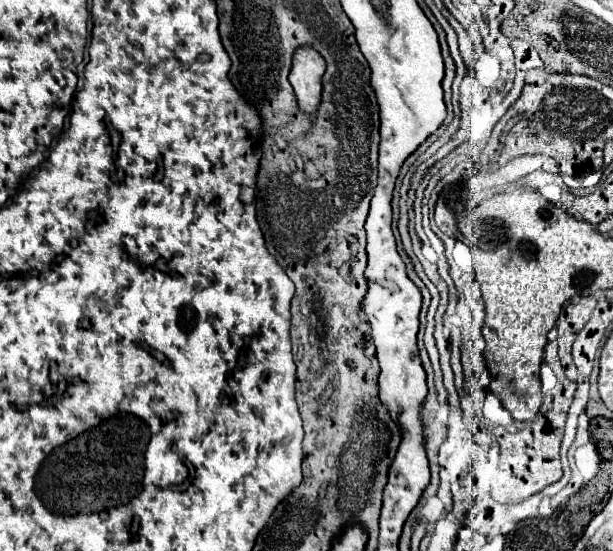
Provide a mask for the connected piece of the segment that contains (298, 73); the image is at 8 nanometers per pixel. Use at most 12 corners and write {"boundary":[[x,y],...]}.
{"boundary":[[296,49],[290,83],[298,105],[312,113],[320,105],[324,57]]}

